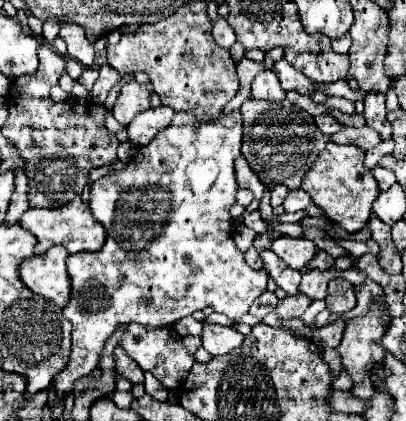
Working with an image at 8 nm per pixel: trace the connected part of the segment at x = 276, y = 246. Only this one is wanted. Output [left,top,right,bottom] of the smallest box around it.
[272,236,316,270]

